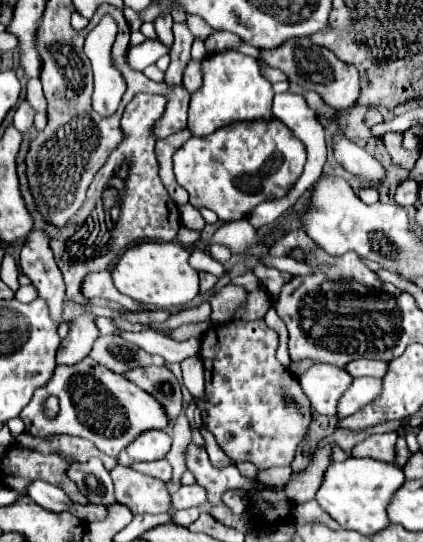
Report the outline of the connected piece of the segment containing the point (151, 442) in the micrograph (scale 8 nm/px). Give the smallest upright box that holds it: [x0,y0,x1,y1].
[127,431,171,461]

